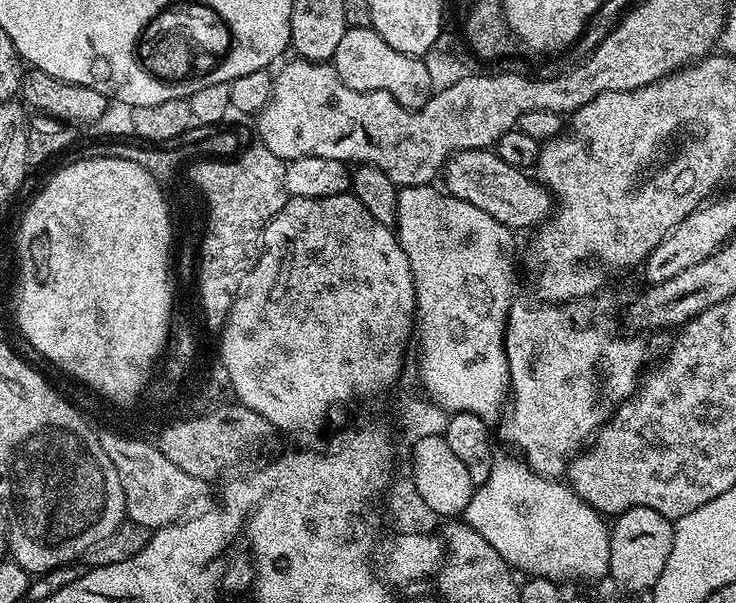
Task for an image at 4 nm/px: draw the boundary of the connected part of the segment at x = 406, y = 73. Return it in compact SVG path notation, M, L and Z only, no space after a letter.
M371 27L348 28L346 34L342 34L342 42L338 42L338 50L332 55L331 63L338 78L342 78L350 90L385 92L404 108L419 110L433 93L423 59L394 50L394 46L390 46L390 42L383 40Z

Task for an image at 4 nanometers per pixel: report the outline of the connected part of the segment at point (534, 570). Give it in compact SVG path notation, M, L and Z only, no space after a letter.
M504 456L501 460L499 457L495 461L496 488L480 486L469 495L468 505L462 513L463 523L487 537L491 537L496 528L494 543L498 554L507 562L508 567L517 573L546 576L557 582L564 582L567 576L585 576L588 580L596 580L599 576L607 577L611 542L609 525L604 525L605 517L591 508L567 483L556 478L539 476L523 459L512 456Z

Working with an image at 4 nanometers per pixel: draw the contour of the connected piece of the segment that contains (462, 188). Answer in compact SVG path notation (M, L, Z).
M475 148L456 152L442 169L443 180L443 187L449 195L484 210L513 230L539 227L554 212L552 193L527 171L510 166L493 149Z

